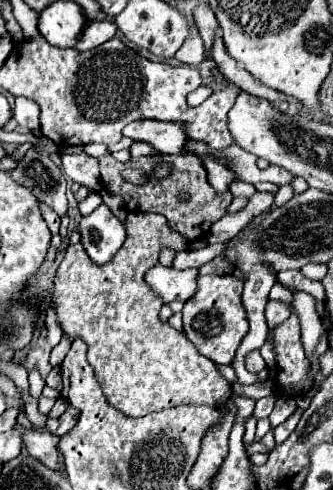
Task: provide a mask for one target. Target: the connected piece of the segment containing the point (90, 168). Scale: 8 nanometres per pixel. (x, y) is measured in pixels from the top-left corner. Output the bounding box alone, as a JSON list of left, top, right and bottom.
[60,154,102,191]

